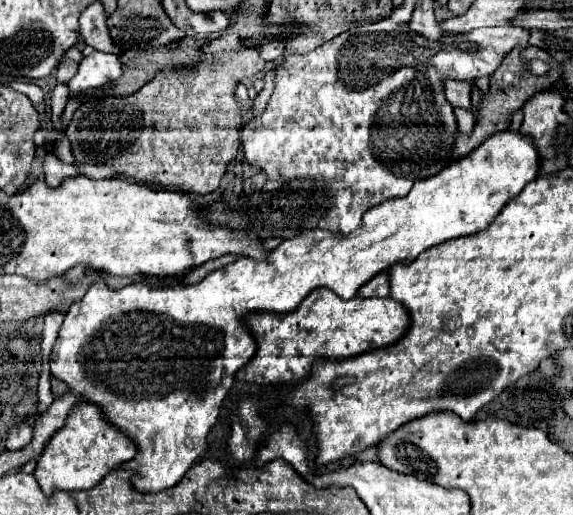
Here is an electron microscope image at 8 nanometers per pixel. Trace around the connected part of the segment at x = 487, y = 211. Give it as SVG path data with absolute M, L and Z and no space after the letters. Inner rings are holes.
M506 129L486 139L466 157L446 165L438 175L416 181L406 197L388 199L378 207L370 207L370 211L362 215L358 229L350 235L330 235L330 231L324 229L306 231L282 241L268 253L266 261L240 257L238 261L212 271L200 283L188 287L176 281L156 287L132 283L112 291L102 279L98 279L64 317L50 353L52 375L68 383L70 391L76 395L84 395L88 401L100 405L106 419L120 427L138 445L138 455L124 463L140 465L130 479L138 493L170 489L208 449L206 437L218 419L234 375L250 361L250 355L254 355L256 341L242 325L242 317L246 313L290 313L316 287L326 287L342 299L350 299L366 281L380 271L386 271L386 267L394 263L412 263L422 251L434 245L484 231L504 209L504 205L512 201L526 183L534 181L538 173L540 155L534 147L534 139L530 139L530 135L522 135L520 131Z

